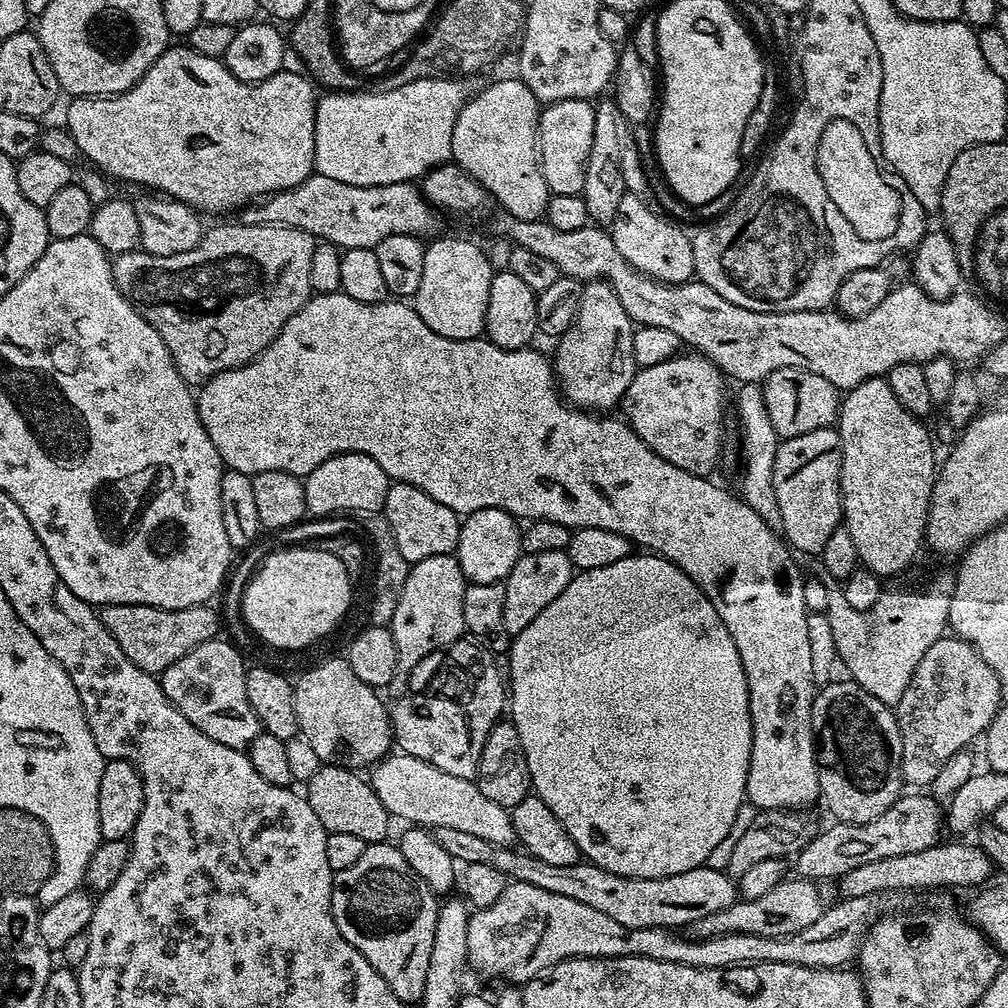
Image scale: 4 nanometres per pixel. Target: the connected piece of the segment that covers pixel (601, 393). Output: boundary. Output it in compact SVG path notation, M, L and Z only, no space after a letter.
M589 280L580 289L578 314L563 336L555 341L556 364L554 360L554 375L563 399L569 405L581 410L591 410L596 414L604 414L621 403L630 386L630 382L637 374L634 362L634 338L632 333L634 325L632 319L626 314L622 302L618 302L618 294L604 280Z

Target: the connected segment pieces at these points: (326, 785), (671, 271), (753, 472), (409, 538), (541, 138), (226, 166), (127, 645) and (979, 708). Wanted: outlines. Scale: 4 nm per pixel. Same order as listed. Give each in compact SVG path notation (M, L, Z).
M321 763L320 769L306 781L306 798L310 802L310 810L318 814L318 822L326 831L338 834L354 834L362 838L365 845L379 844L387 841L390 817L386 806L382 806L382 798L372 789L371 783L364 780L359 771L343 764Z
M632 190L625 191L622 202L618 205L618 214L614 214L614 222L610 226L612 241L614 246L618 246L618 254L622 254L622 258L626 258L630 266L634 266L652 280L666 284L689 283L696 271L689 233L684 233L676 225L679 223L661 214L647 199L645 200L635 196Z
M743 384L738 388L736 410L742 438L742 476L740 478L740 496L749 511L763 521L765 527L773 532L782 530L781 511L778 509L777 495L774 494L773 464L777 454L779 436L770 422L769 412L765 408L763 389L757 384Z
M403 482L389 483L382 515L388 520L402 558L406 558L410 566L426 558L451 556L455 553L461 517L454 510L450 510L450 506L434 502L434 498L430 498L430 494L426 494L420 488Z
M563 100L541 107L536 143L542 178L546 178L546 186L551 195L578 196L583 193L590 146L594 146L595 117L596 110L591 100Z
M170 46L161 54L158 62L154 62L154 66L150 66L150 70L146 70L143 78L130 90L119 92L117 96L73 99L72 105L68 108L66 127L80 148L80 156L88 159L89 165L95 166L101 173L111 177L113 181L125 180L128 184L141 184L142 187L148 188L144 190L151 190L153 193L180 200L183 204L188 204L204 214L228 212L231 208L240 210L263 197L272 195L273 192L281 192L298 186L307 176L313 175L316 162L314 158L314 122L316 121L318 92L313 81L307 75L301 74L299 71L297 71L298 73L288 71L281 70L270 78L259 80L257 84L247 84L229 70L223 59L215 60L206 54L198 54L187 46L181 46L181 48Z
M105 604L99 609L100 620L110 630L114 642L122 646L122 654L142 670L159 674L165 672L178 658L190 654L202 642L217 639L222 620L212 606L199 604L182 610L166 610L145 604Z
M945 634L940 640L934 642L922 660L918 662L913 677L910 678L906 692L902 695L894 707L896 721L900 727L902 738L902 758L900 759L900 775L905 781L912 784L931 785L934 778L938 778L938 770L946 763L950 754L958 754L958 750L968 748L971 740L987 732L990 722L1000 709L1000 687L998 678L986 662L968 644L968 641L960 639L955 634Z

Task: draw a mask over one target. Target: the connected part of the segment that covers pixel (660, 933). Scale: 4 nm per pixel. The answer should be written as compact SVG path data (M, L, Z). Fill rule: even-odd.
M512 880L504 887L492 906L475 909L469 915L466 934L468 963L471 971L476 971L478 975L505 976L508 979L505 981L512 986L523 986L535 976L539 976L544 969L563 960L571 960L573 956L645 956L695 968L735 968L741 964L797 964L807 968L844 968L851 965L848 964L851 960L853 963L857 959L864 935L881 915L882 909L878 900L875 895L841 899L840 904L834 905L833 908L832 905L825 907L822 918L818 918L818 922L813 922L811 926L806 926L806 930L798 930L798 934L782 938L758 938L758 934L718 934L693 938L671 928L627 928L591 906L574 902L574 898L554 894L538 886L530 886L530 882Z

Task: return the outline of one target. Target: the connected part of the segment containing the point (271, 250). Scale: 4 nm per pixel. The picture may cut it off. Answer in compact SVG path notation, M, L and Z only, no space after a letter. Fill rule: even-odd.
M220 224L217 228L209 227L205 231L204 237L200 239L200 244L194 246L194 250L186 250L186 254L175 256L151 256L146 251L137 250L134 252L123 252L121 256L112 260L112 281L116 283L116 288L122 293L131 304L136 305L138 314L162 334L162 342L166 342L166 350L170 350L170 358L174 358L174 366L178 374L190 386L203 386L211 381L214 376L222 376L231 368L242 368L254 359L259 357L261 352L268 351L268 348L276 343L276 337L283 333L286 322L294 318L302 310L302 306L308 303L309 296L313 295L310 286L310 262L314 259L314 250L318 241L309 232L294 230L290 226L274 226L273 224ZM176 292L176 316L172 313L172 308L164 304Z

